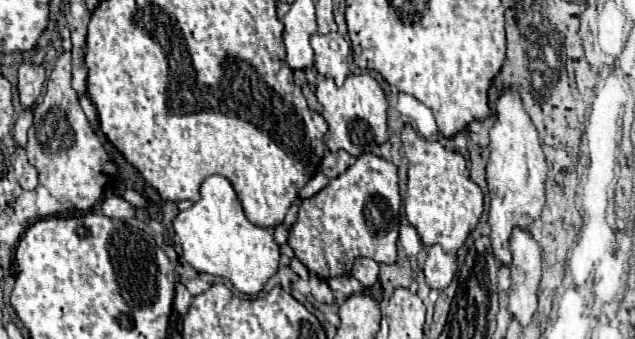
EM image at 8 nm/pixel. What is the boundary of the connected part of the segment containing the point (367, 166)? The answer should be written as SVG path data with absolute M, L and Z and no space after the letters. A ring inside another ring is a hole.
M361 154L357 162L347 168L345 174L333 178L319 194L311 200L305 200L299 210L299 218L289 232L289 246L293 248L295 256L317 276L333 278L351 274L353 262L359 256L369 256L379 264L393 264L397 258L397 236L399 236L399 206L401 196L397 190L397 168L395 164L375 156L375 154Z

